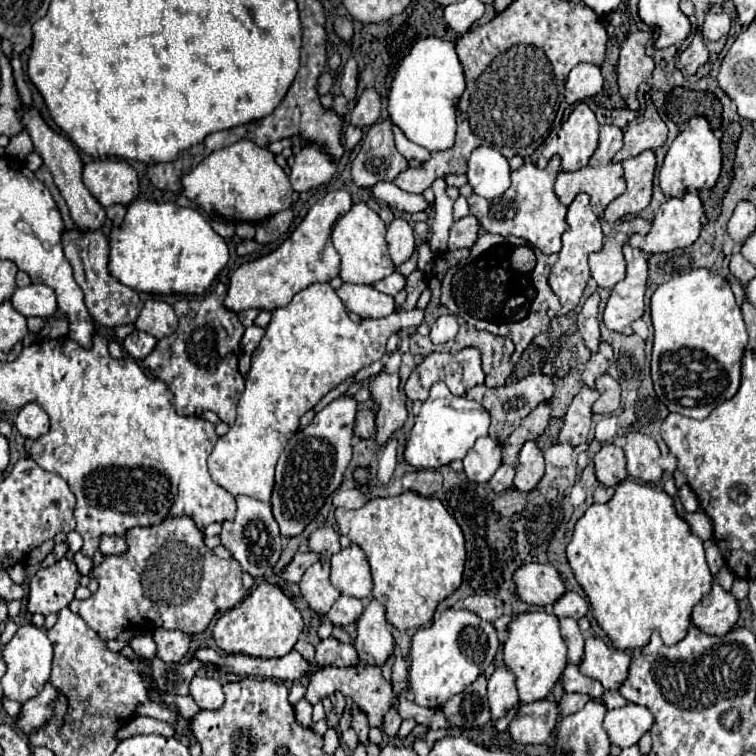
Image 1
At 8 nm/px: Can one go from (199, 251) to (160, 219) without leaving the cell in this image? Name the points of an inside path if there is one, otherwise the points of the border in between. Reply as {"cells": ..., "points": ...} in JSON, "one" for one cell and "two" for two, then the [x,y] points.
{"cells":"one","points":[[178,235]]}

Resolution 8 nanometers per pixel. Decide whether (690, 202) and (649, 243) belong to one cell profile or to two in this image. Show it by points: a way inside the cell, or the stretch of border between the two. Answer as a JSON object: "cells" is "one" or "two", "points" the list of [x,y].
{"cells":"one","points":[[671,221]]}

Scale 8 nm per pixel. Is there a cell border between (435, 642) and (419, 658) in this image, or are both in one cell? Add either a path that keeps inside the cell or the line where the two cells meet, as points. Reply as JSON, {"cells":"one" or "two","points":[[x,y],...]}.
{"cells":"one","points":[[432,655]]}

